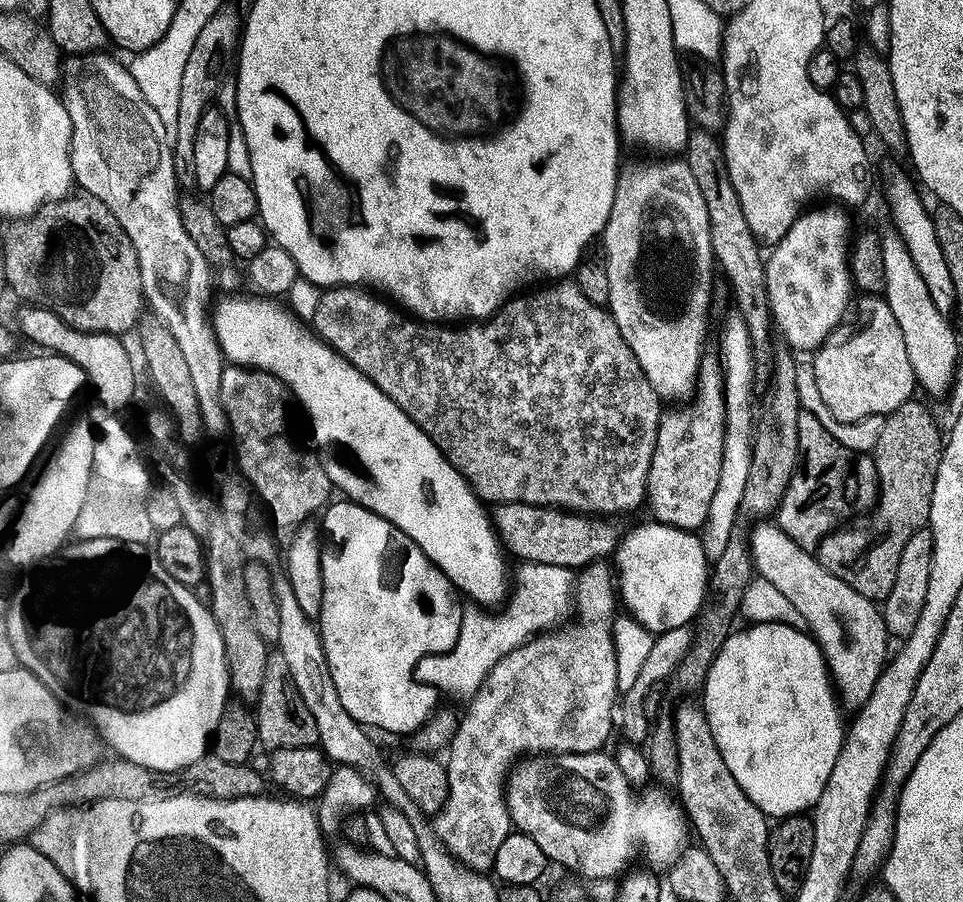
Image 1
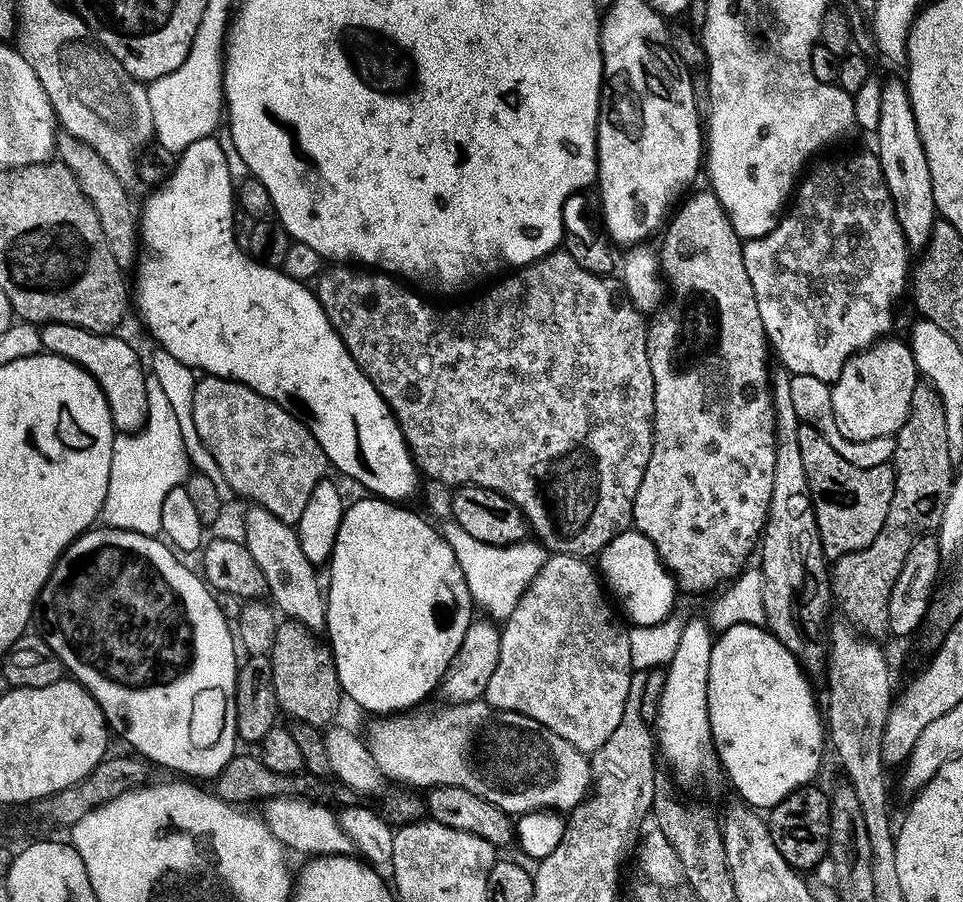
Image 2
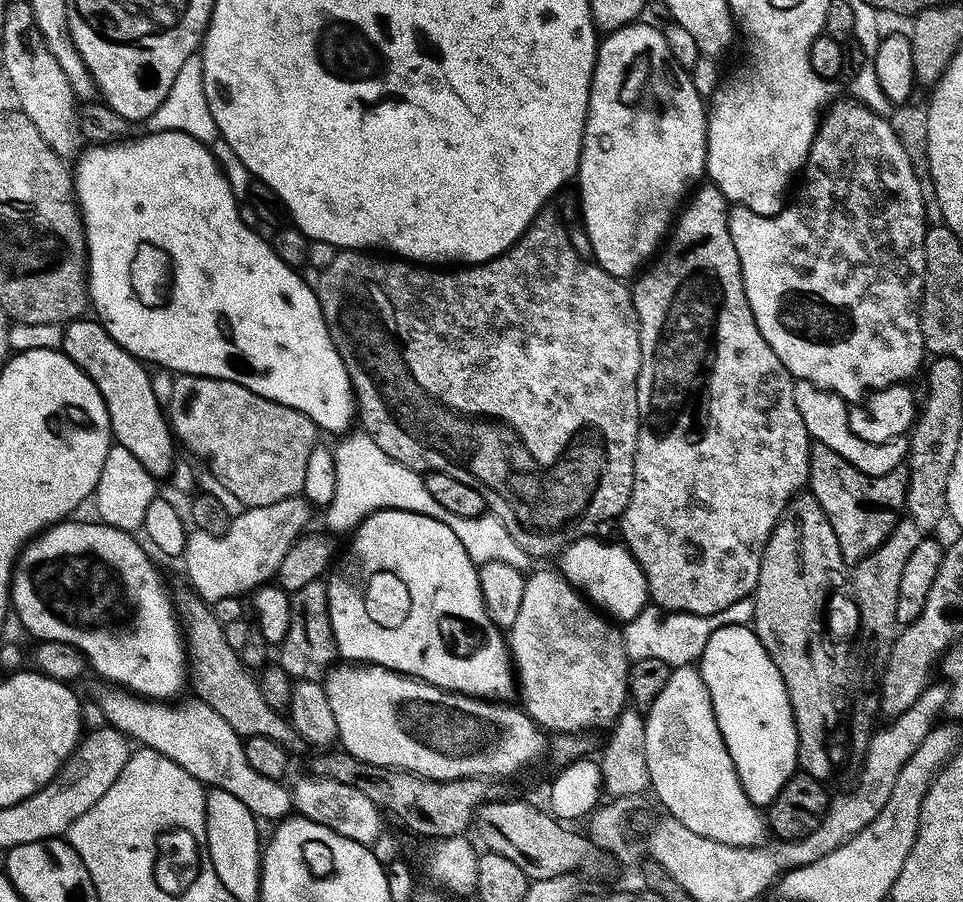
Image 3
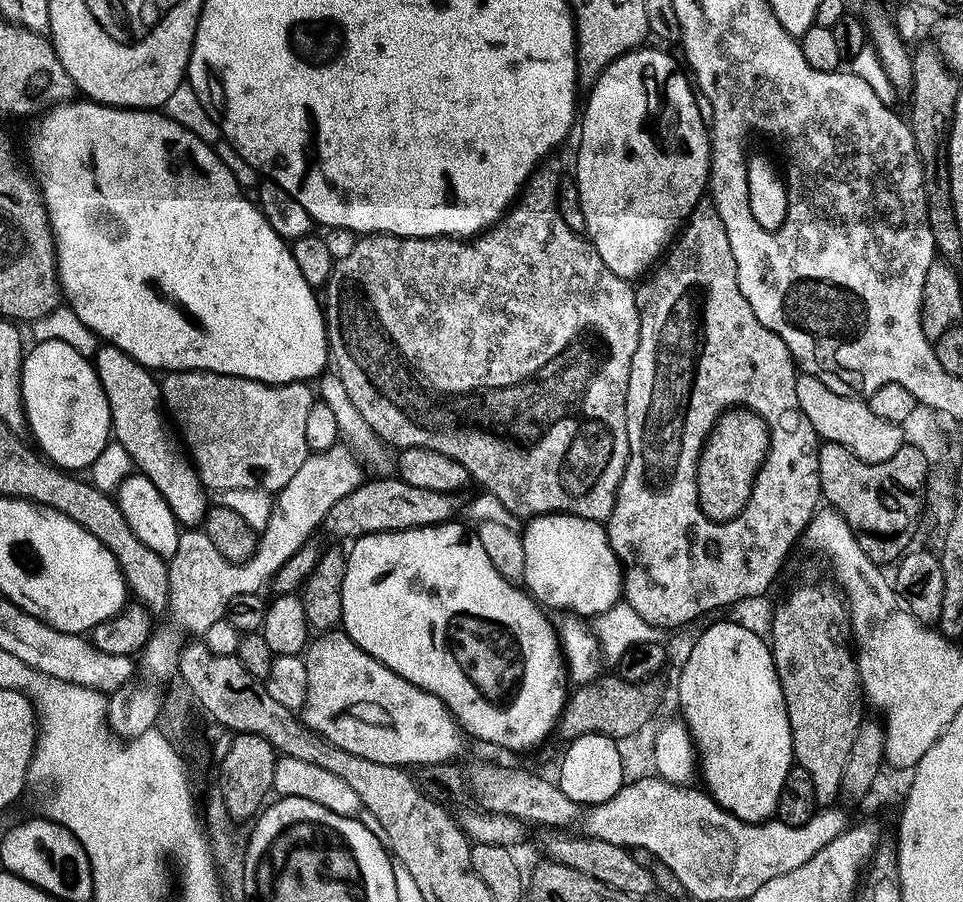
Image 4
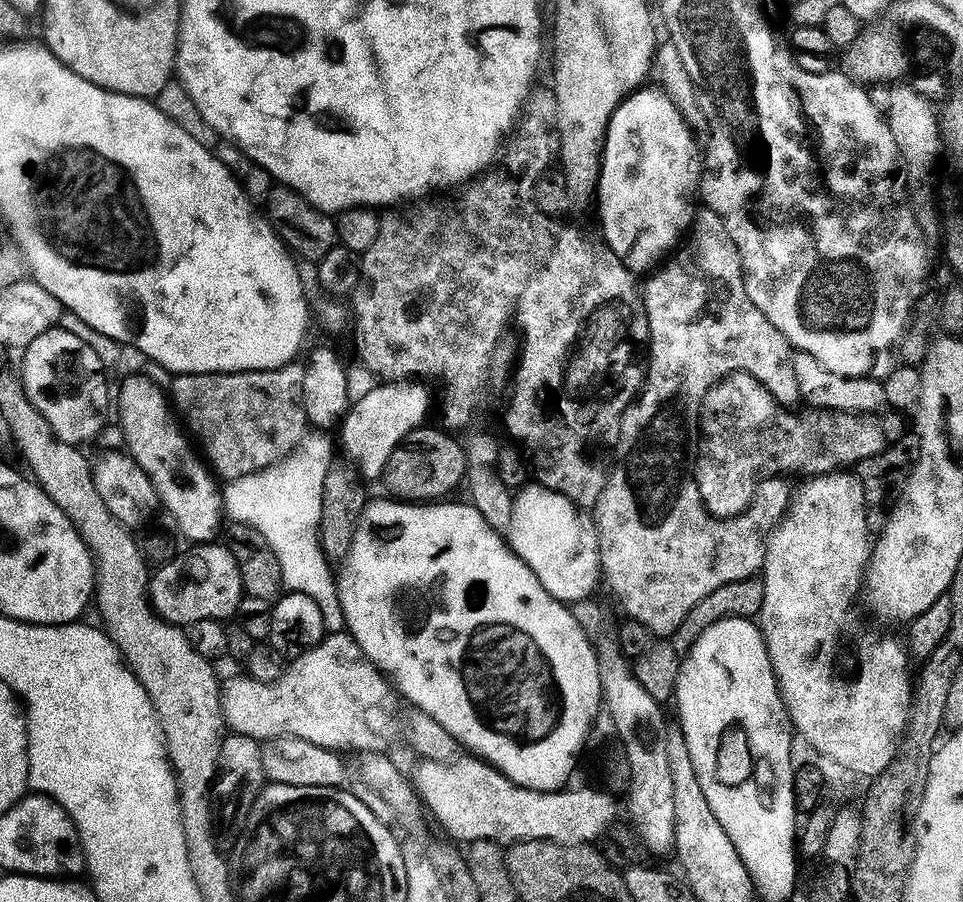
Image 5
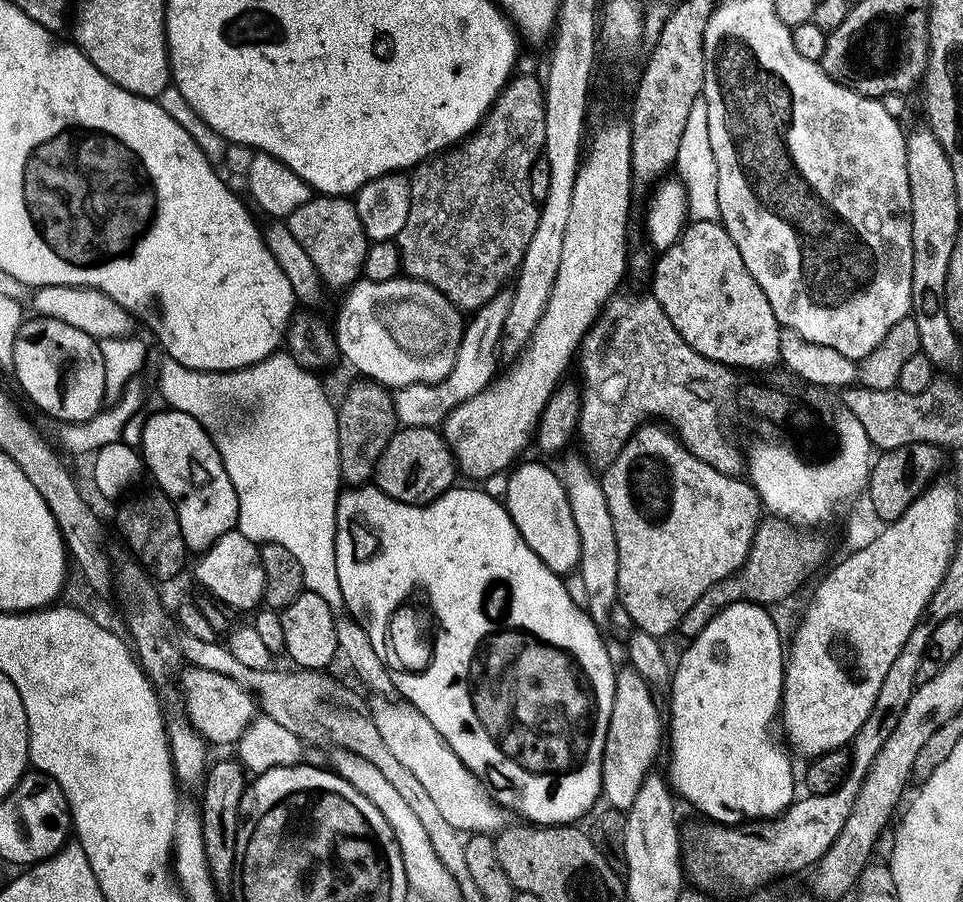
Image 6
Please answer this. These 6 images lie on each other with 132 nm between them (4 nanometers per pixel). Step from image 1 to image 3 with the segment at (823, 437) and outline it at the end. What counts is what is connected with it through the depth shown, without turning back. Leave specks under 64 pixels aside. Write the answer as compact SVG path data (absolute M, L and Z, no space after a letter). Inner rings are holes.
M813 443L808 450L807 487L830 520L845 559L855 562L882 546L902 519L908 502L910 472L901 466L881 476L862 474L862 470L850 466L846 458L834 454L830 446Z

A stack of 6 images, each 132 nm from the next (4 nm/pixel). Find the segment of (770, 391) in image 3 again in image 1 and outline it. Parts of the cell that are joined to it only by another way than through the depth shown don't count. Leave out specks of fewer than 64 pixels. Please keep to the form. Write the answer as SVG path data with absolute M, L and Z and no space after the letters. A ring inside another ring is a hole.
M705 355L700 362L694 399L687 406L677 408L680 408L677 412L663 413L660 429L656 432L656 449L648 471L646 504L652 507L656 515L653 517L659 523L685 530L700 530L707 522L707 511L718 486L723 456L724 374L715 355Z

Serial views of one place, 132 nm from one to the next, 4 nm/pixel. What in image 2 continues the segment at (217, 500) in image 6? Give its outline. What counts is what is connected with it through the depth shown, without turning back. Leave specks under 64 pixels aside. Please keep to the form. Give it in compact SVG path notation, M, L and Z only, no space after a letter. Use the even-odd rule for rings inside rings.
M45 324L40 328L40 347L45 353L61 356L80 368L85 368L96 379L96 384L108 403L112 426L117 433L138 432L144 427L148 417L144 381L146 368L142 363L142 356L120 334L92 333L69 324Z

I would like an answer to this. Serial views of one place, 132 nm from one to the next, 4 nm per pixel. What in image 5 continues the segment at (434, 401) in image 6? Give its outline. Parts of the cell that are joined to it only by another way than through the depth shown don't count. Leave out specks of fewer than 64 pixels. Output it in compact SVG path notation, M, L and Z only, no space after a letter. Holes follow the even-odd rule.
M418 380L382 382L351 403L338 431L345 452L358 464L357 469L362 476L377 479L397 445L413 429L425 425L432 398L422 384L425 383Z

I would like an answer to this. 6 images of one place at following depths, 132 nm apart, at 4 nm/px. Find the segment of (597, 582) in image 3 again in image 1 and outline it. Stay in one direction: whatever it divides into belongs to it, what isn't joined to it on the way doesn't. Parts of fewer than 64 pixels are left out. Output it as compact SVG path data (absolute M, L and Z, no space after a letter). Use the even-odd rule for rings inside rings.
M659 522L651 523L640 524L637 528L623 533L620 543L616 545L614 568L618 573L618 592L622 597L623 607L625 604L629 608L627 611L630 616L641 627L648 629L652 634L659 634L693 623L694 617L706 603L704 592L706 593L709 587L710 561L704 554L701 537L695 531Z

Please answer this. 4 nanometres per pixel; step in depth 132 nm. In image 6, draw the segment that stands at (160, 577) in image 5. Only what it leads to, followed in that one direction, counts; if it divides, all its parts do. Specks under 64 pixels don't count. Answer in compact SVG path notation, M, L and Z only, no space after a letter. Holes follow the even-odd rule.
M233 530L222 534L218 542L214 542L207 550L199 553L195 560L196 580L212 595L209 597L213 601L237 613L238 611L251 613L261 607L266 586L266 573L263 570L257 541L246 538L246 534L242 534L239 530Z

